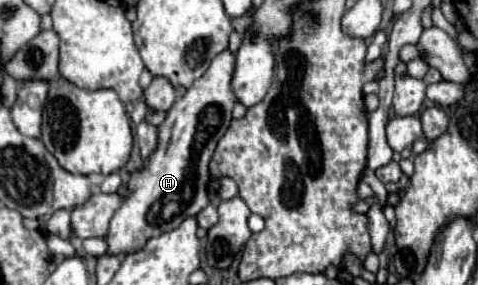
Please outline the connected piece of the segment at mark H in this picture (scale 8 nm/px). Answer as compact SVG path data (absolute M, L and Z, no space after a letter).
M230 49L216 55L208 71L192 83L184 97L176 99L164 123L158 127L158 149L148 157L144 167L136 171L128 183L128 197L114 213L108 227L106 255L128 255L140 251L144 243L164 231L176 229L184 219L194 217L208 203L208 163L218 139L230 126L236 95L232 95L232 75L236 57Z

